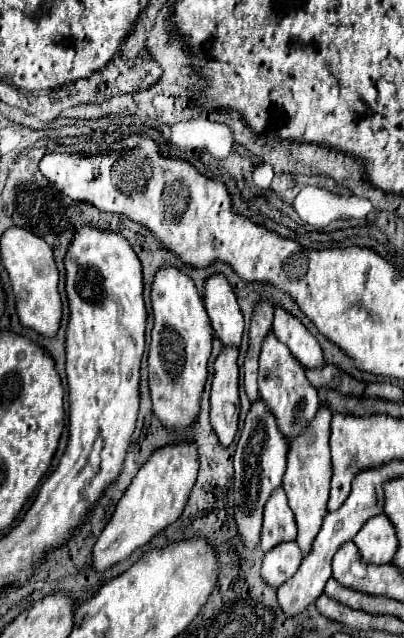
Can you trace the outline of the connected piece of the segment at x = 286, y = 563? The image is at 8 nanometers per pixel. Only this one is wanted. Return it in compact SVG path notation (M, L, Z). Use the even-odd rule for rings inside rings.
M295 542L277 544L263 556L263 566L261 566L263 582L273 588L279 588L285 580L289 580L297 572L301 560L303 556Z

